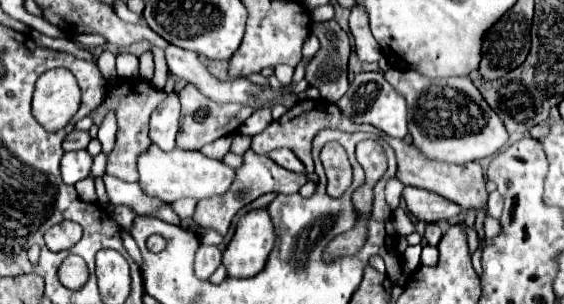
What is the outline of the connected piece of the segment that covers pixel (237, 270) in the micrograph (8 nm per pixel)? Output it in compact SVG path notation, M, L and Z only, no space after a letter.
M267 209L249 211L241 217L233 241L223 253L223 265L231 277L255 277L263 271L275 247L275 225Z

